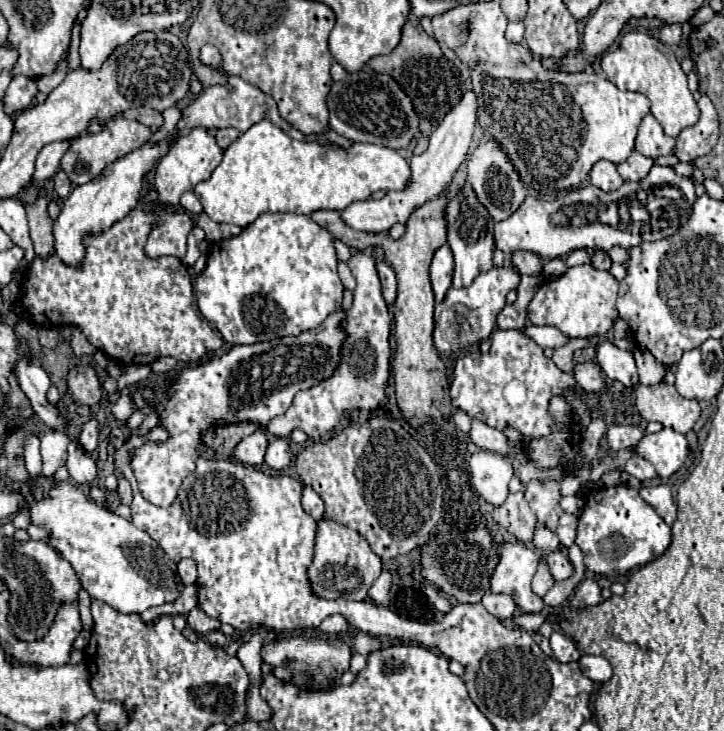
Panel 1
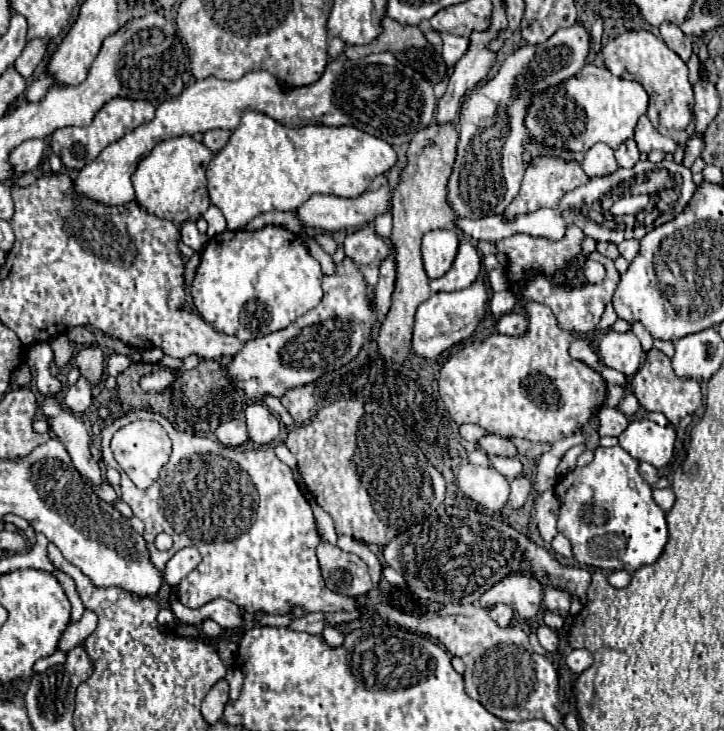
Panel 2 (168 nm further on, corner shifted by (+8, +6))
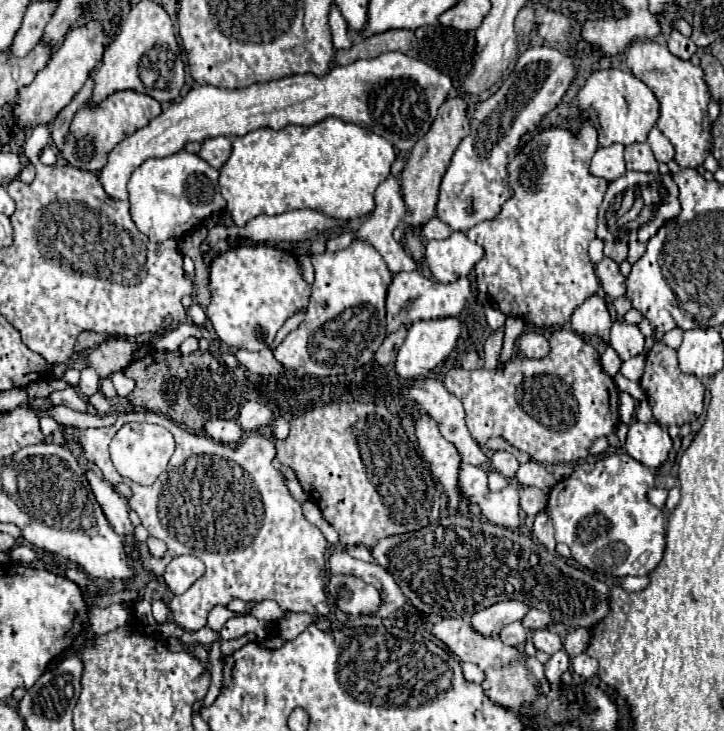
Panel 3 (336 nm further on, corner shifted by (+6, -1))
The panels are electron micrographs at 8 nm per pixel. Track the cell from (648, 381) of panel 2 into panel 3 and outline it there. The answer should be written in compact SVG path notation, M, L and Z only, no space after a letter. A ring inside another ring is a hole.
M657 342L647 354L645 372L641 376L641 388L645 390L649 406L653 408L653 418L661 426L669 426L669 424L681 426L685 422L695 422L703 412L705 388L701 380L695 376L683 374L677 366L677 352L663 346L661 342Z

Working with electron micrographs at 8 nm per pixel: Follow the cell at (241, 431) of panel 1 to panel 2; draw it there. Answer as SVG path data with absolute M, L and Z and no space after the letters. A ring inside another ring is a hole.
M203 359L195 369L189 371L177 371L177 379L163 391L163 393L147 393L141 389L139 379L143 375L149 375L159 369L169 369L163 363L131 363L119 377L117 377L117 395L123 405L129 405L133 409L151 409L155 413L161 413L167 417L173 425L185 427L189 425L197 433L211 435L217 425L225 419L235 419L241 415L241 407L245 403L245 393L227 377L227 373L221 369L221 365L213 359Z

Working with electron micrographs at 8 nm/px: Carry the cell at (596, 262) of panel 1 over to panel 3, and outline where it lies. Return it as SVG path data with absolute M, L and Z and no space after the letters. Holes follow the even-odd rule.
M607 242L603 252L605 252L607 258L615 260L617 264L621 264L623 260L627 260L627 244L623 244L623 242Z

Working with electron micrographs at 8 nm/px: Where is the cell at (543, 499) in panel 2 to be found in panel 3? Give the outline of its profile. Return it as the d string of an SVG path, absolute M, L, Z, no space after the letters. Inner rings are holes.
M539 512L537 518L535 518L535 526L533 526L533 536L549 550L549 552L555 552L555 538L553 538L553 522L549 520L549 514L547 512Z

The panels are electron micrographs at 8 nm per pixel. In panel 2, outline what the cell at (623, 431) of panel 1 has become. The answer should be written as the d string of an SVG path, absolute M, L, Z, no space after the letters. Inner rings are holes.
M603 407L599 411L599 435L605 437L605 435L613 435L613 437L619 437L623 433L623 429L629 425L627 417L619 411L619 409L611 409L611 407Z

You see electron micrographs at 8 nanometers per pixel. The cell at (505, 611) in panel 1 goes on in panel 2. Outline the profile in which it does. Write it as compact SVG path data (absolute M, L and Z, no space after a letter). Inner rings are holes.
M495 605L491 611L489 611L491 619L499 625L499 627L509 627L511 625L511 619L513 619L513 609L507 607L507 605Z

